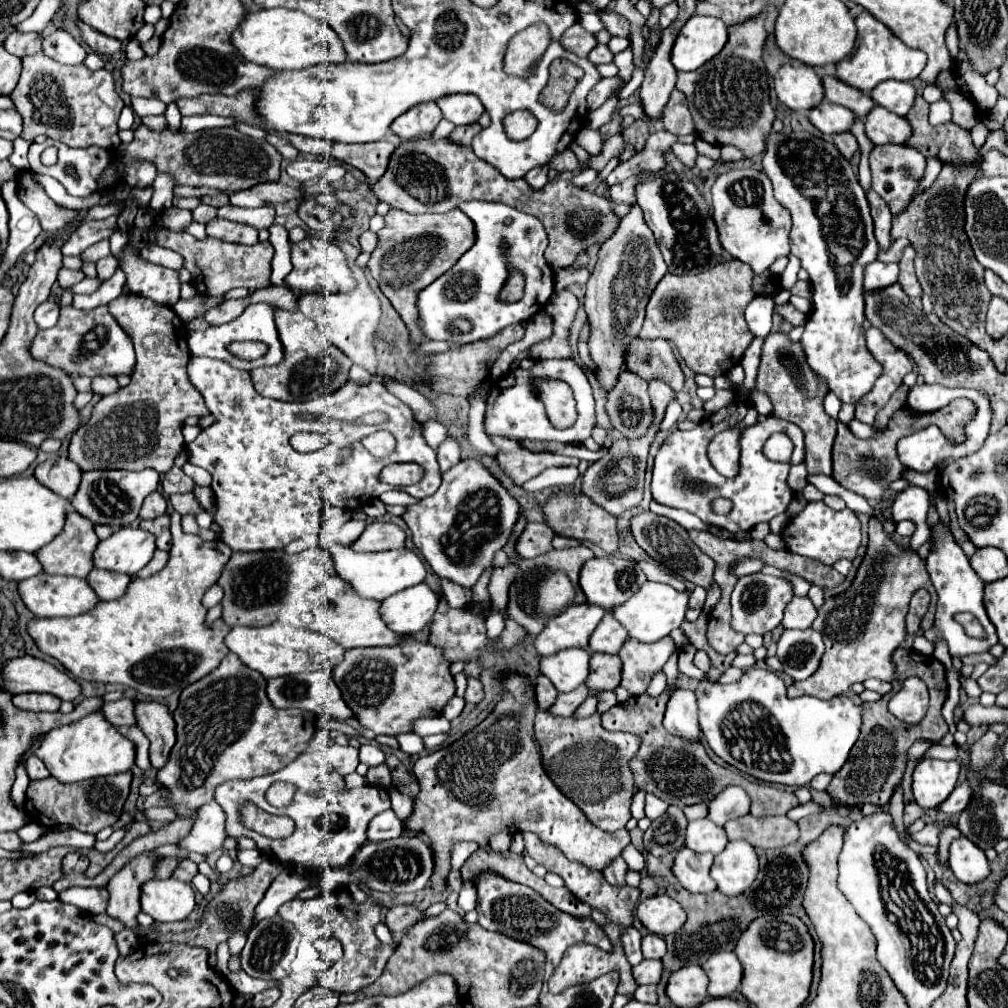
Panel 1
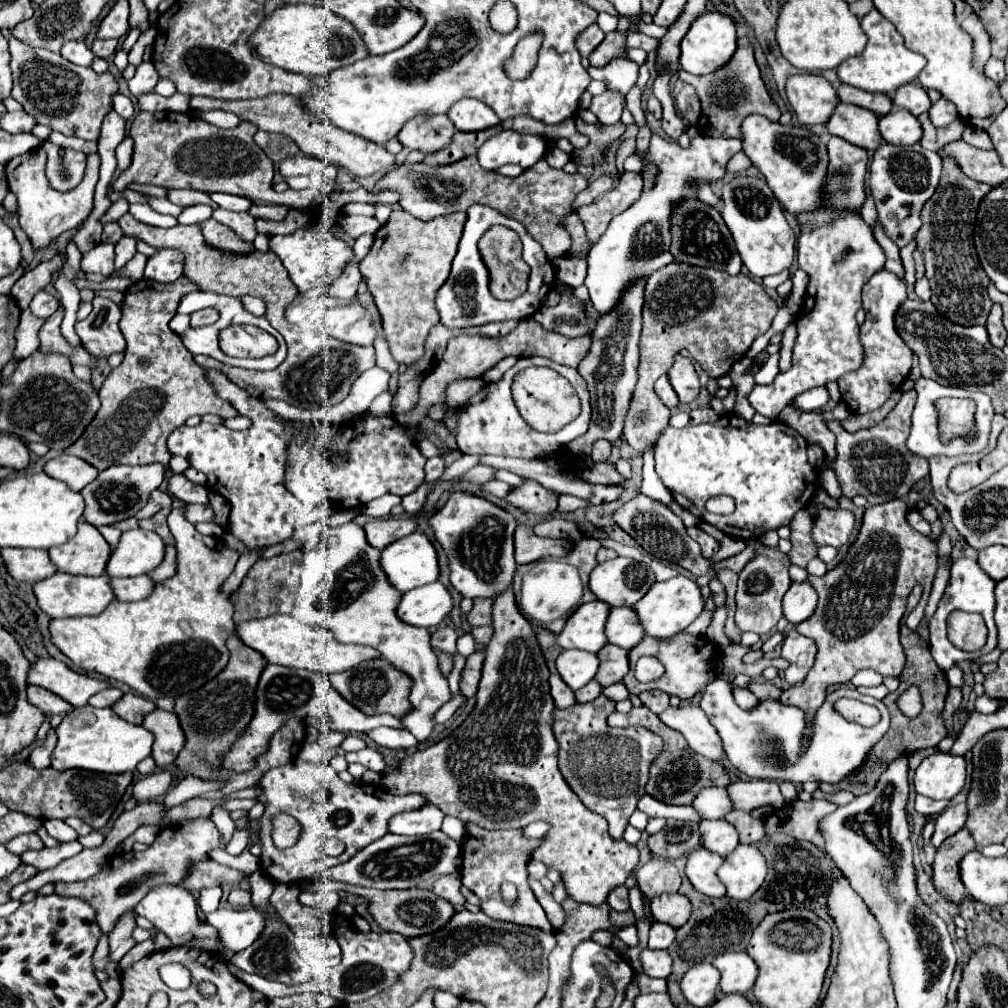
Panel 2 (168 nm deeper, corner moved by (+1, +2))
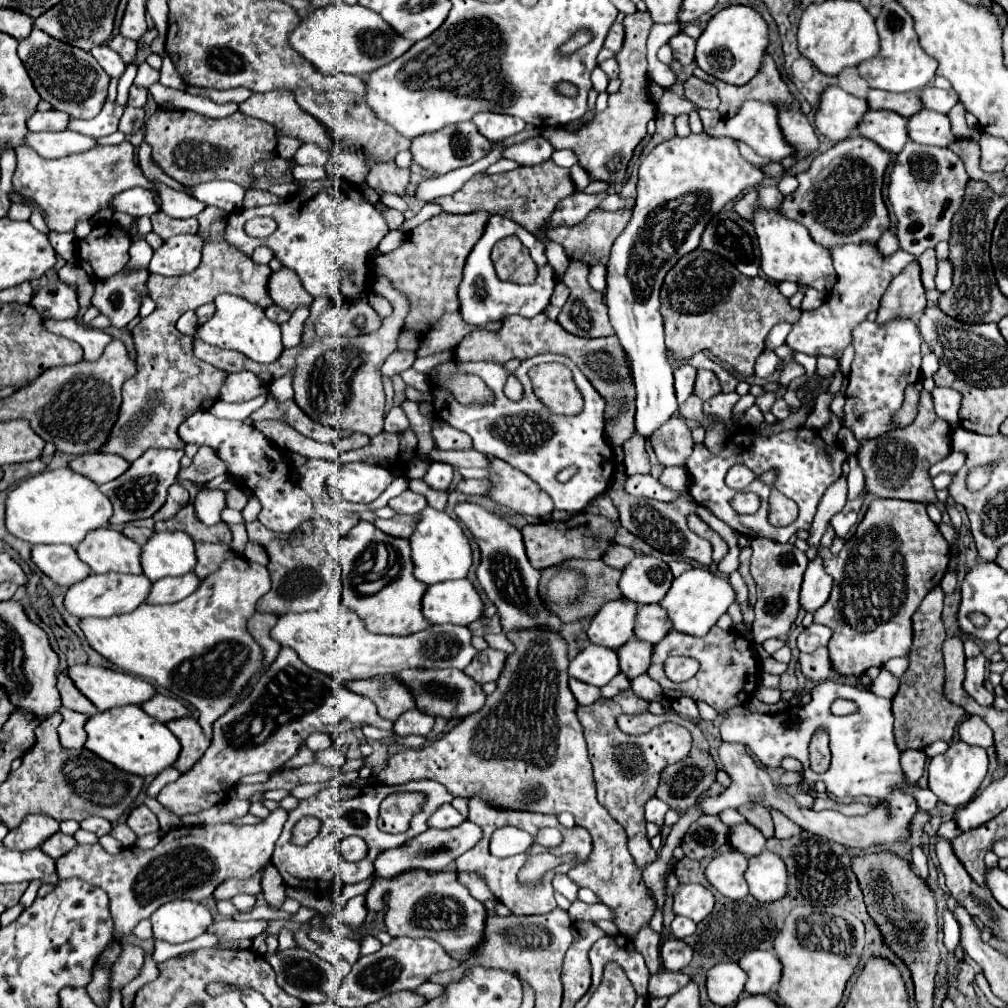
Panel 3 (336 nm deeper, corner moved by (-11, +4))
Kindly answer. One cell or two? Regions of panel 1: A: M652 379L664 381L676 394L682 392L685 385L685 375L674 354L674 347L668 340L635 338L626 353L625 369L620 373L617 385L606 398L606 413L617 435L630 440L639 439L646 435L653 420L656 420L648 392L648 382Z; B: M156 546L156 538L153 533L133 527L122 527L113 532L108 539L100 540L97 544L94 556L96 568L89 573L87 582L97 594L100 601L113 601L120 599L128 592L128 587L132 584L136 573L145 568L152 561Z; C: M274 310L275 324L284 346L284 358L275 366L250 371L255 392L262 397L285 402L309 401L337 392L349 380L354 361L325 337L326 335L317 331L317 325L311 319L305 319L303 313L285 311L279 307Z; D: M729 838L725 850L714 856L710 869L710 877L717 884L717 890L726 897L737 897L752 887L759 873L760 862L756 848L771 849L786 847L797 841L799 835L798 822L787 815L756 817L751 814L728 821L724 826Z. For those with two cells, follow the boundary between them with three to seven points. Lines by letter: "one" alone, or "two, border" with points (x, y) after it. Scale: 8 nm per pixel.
A: two, border (625, 369), (636, 372), (648, 381)
B: two, border (96, 568), (105, 568), (134, 577)
C: one
D: two, border (729, 840), (744, 839), (755, 848)

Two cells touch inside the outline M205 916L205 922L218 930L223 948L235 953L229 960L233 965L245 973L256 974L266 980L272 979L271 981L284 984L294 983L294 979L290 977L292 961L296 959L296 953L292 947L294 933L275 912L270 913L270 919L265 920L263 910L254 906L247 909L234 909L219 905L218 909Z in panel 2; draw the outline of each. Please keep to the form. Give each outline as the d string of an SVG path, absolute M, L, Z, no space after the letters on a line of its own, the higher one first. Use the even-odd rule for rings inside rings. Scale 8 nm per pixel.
M219 905L205 916L205 922L218 930L223 948L235 954L256 942L265 927L263 910L254 906L234 909Z
M275 912L270 913L269 918L265 920L265 927L259 938L256 938L256 942L234 954L229 961L245 973L256 974L266 978L266 980L272 979L271 981L293 984L294 979L290 977L290 971L292 971L292 961L296 959L296 953L292 947L294 933L292 933L290 926L281 920Z

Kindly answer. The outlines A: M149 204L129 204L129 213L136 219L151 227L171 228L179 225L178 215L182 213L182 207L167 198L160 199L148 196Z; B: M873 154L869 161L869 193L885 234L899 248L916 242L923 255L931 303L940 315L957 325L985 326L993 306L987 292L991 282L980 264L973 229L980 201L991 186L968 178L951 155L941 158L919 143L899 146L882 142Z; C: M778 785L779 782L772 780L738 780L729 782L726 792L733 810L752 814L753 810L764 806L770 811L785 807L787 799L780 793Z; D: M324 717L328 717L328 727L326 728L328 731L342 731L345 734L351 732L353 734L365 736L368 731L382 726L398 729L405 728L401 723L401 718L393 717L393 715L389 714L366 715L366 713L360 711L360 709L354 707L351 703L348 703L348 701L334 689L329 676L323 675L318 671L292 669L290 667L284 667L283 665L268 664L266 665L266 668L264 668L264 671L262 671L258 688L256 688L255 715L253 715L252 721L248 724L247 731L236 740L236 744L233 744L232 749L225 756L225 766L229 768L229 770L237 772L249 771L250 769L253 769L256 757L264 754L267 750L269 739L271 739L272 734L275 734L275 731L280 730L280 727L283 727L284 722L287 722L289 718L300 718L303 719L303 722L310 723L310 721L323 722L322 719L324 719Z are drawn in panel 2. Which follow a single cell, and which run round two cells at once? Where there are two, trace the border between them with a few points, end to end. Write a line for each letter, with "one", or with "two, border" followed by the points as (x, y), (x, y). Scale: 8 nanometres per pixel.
A: two, border (148, 205), (157, 212), (171, 215), (175, 218)
B: two, border (943, 158), (937, 186), (922, 205), (919, 214), (921, 225), (914, 234), (913, 240)
C: one
D: one

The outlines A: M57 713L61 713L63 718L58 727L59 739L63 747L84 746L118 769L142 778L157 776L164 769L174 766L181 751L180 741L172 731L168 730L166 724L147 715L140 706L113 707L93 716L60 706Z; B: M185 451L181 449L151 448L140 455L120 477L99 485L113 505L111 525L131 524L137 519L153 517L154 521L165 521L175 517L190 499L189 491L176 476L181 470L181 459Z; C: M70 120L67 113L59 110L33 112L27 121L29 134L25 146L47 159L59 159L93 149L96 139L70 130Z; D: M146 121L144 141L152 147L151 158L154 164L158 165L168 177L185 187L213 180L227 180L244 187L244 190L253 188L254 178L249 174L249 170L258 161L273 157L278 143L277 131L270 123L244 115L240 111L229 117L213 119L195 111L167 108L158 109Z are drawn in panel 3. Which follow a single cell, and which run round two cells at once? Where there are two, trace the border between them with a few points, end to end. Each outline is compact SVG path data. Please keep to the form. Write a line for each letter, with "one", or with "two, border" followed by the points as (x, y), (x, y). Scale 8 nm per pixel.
A: two, border (89, 716), (84, 722), (86, 734), (84, 745)
B: two, border (176, 482), (168, 488), (163, 504), (153, 516)
C: two, border (68, 128), (58, 131), (43, 130), (29, 132)
D: one

